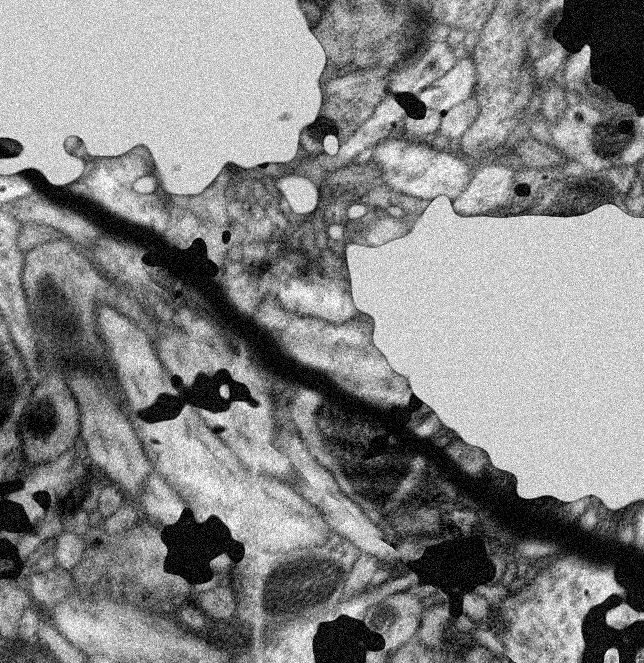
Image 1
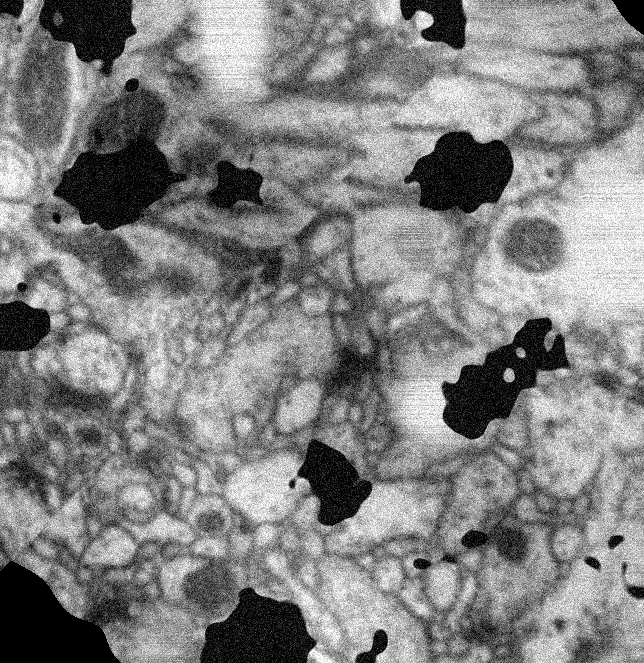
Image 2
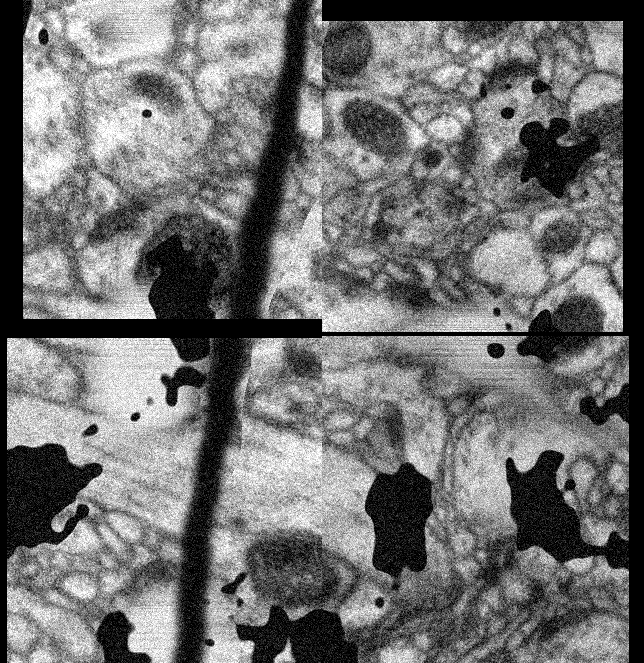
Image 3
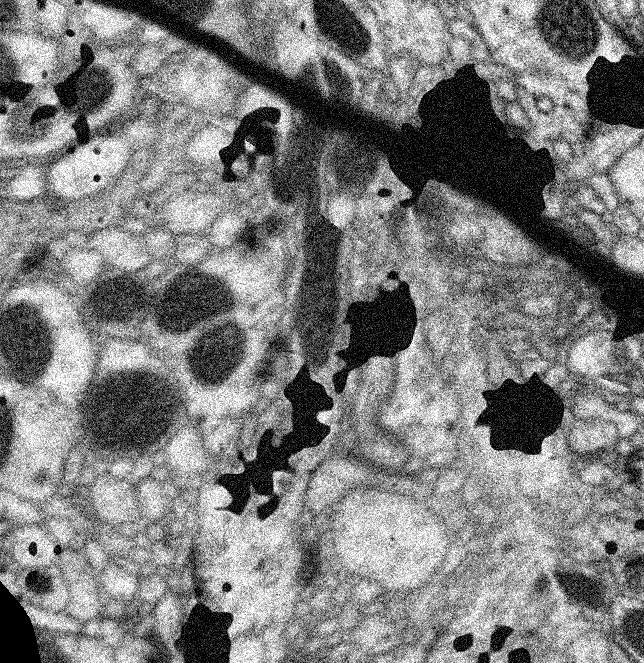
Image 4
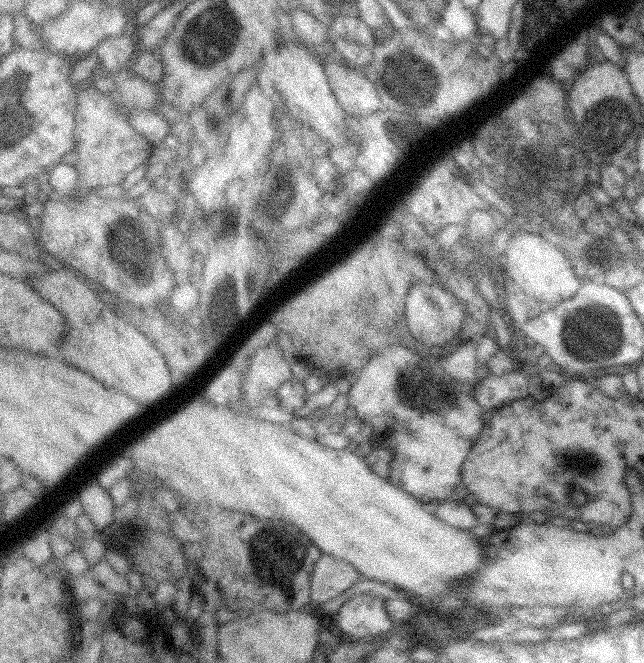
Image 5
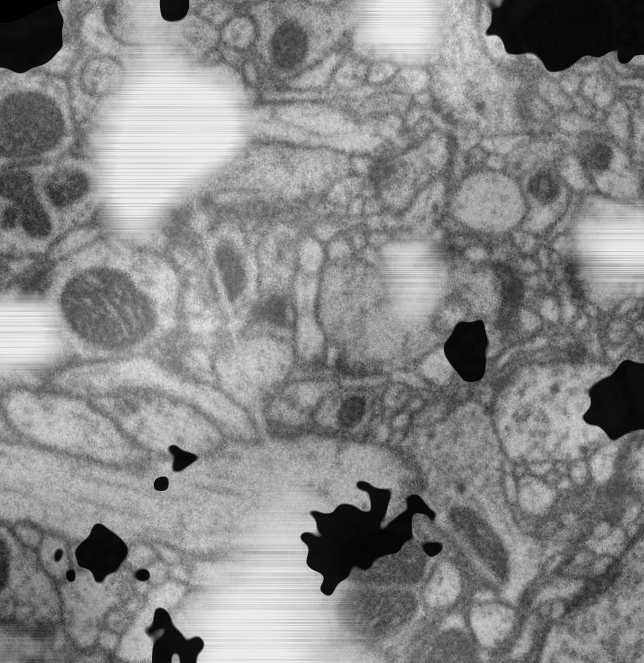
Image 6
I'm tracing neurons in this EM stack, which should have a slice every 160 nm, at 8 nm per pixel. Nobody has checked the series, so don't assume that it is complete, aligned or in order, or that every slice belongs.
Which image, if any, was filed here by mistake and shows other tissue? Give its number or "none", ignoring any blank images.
4

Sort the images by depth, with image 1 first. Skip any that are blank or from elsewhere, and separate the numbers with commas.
1, 2, 6, 3, 5

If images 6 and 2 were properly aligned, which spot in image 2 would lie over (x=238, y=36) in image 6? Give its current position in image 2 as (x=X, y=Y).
(x=553, y=539)

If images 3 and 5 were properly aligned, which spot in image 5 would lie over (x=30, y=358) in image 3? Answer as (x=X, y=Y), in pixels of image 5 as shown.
(x=50, y=311)

